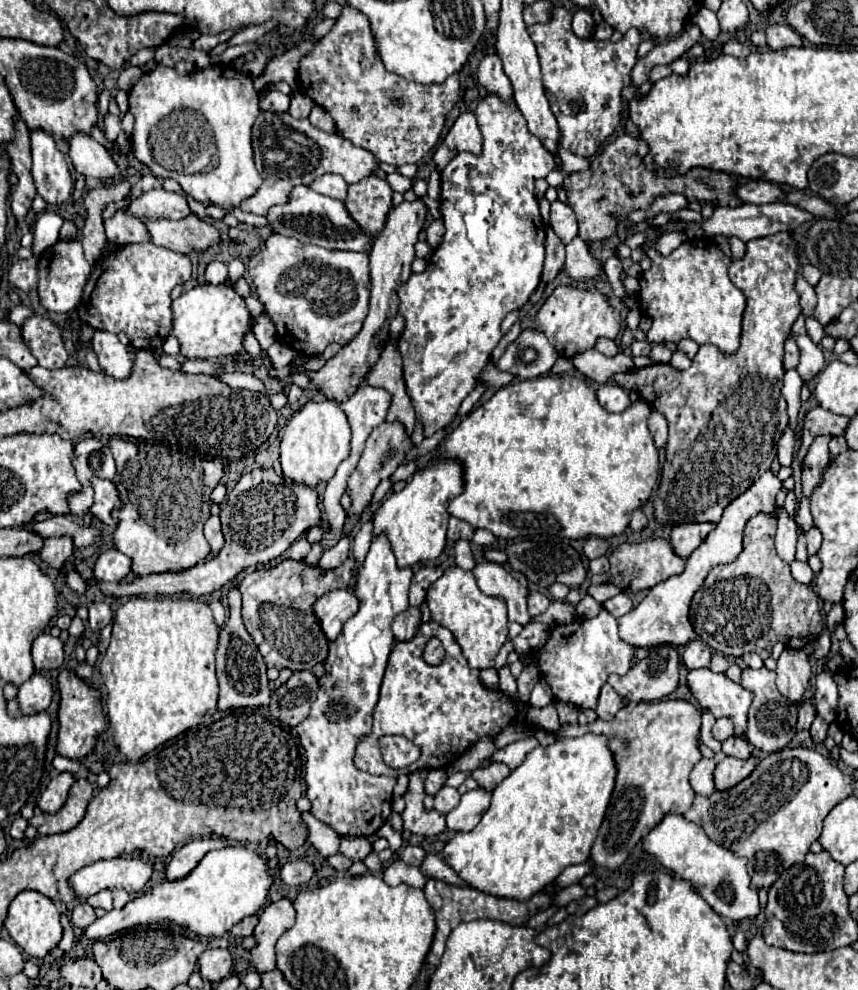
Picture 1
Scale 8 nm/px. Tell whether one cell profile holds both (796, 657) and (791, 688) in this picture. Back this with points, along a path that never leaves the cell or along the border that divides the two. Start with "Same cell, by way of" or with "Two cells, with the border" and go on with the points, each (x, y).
Same cell, by way of (796, 674)

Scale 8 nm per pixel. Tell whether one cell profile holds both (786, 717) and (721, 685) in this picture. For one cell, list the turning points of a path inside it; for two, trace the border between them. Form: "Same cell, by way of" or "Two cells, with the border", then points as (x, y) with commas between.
Two cells, with the border (741, 683), (743, 687), (746, 687), (748, 690), (751, 690), (754, 693), (754, 699), (752, 700), (748, 714), (747, 732), (744, 737)

